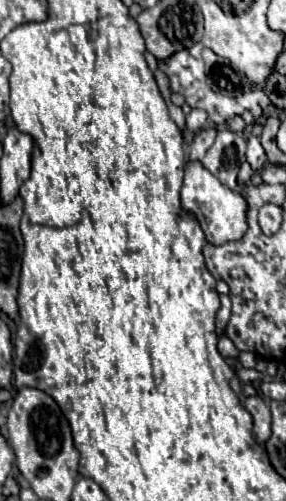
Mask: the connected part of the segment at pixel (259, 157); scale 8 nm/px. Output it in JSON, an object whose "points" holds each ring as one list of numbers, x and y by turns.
{"points":[[251,136,249,138,249,146,247,146,247,162,251,164,251,168,255,172,259,172,265,166,265,160,267,160,265,158,265,150,263,150,259,138,257,136]]}

